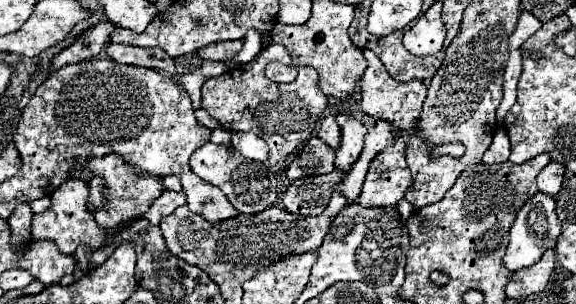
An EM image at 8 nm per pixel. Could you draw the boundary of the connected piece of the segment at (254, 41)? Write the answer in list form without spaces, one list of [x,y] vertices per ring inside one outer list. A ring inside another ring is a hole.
[[[251,29],[251,31],[247,31],[247,35],[243,37],[243,41],[245,41],[245,45],[243,45],[243,49],[239,51],[239,57],[233,57],[231,61],[227,61],[229,65],[231,63],[247,63],[247,61],[251,61],[259,51],[261,51],[261,37],[263,37],[263,33],[261,31],[255,31],[255,29]]]

